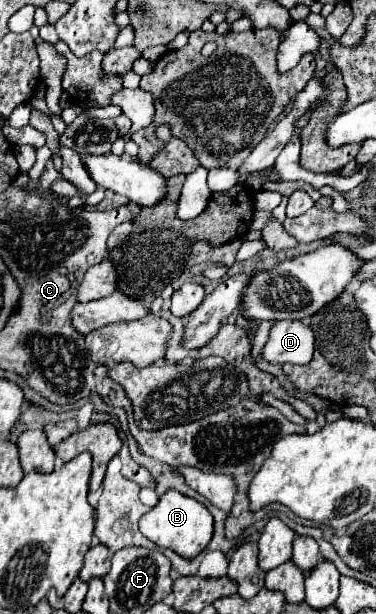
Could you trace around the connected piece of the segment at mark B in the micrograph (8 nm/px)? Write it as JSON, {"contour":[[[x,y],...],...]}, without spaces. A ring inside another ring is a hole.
{"contour":[[[166,491],[160,497],[158,505],[140,519],[142,535],[152,539],[158,547],[168,547],[186,559],[192,559],[202,549],[206,549],[206,545],[212,539],[212,525],[214,525],[214,517],[206,509],[206,505],[202,505],[192,497],[180,495],[178,491]]]}

